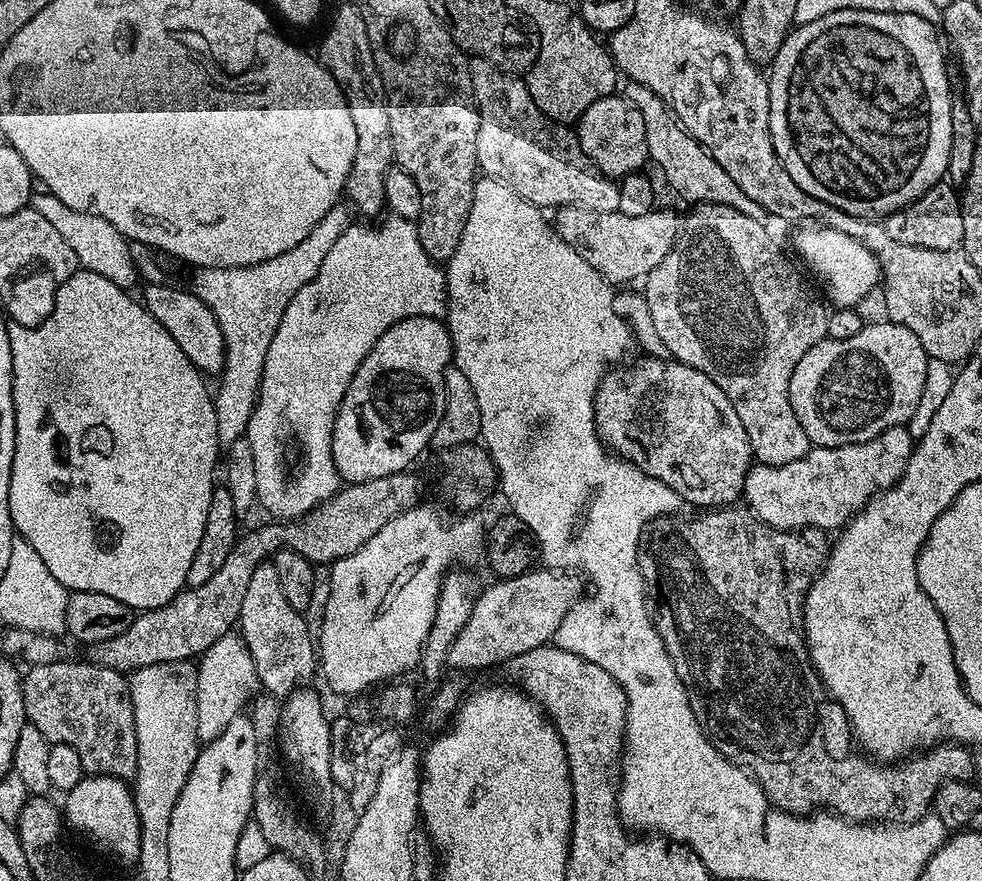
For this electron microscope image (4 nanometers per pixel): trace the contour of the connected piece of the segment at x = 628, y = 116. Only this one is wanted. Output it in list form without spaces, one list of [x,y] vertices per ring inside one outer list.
[[[613,94],[595,100],[578,121],[580,145],[585,154],[600,168],[604,176],[623,178],[639,173],[649,159],[646,126],[642,114],[623,95]]]

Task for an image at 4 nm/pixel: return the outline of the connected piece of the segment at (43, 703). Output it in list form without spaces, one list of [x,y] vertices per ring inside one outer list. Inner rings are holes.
[[[65,658],[49,664],[33,664],[22,676],[24,715],[47,738],[49,745],[73,744],[82,758],[85,773],[93,776],[115,774],[125,782],[136,779],[138,738],[134,726],[134,710],[128,682],[123,672],[89,663],[87,659]]]

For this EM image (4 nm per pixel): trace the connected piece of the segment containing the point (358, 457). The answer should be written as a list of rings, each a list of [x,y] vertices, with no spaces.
[[[411,316],[402,322],[398,322],[393,328],[386,330],[386,334],[382,334],[382,338],[378,338],[378,342],[372,347],[370,354],[366,354],[362,366],[358,366],[358,370],[353,374],[350,386],[340,403],[340,409],[336,411],[336,421],[334,422],[334,430],[332,431],[332,457],[334,458],[334,466],[340,473],[341,481],[348,484],[361,484],[370,478],[382,478],[386,474],[403,472],[409,466],[412,466],[412,463],[416,460],[416,455],[424,447],[427,449],[431,445],[434,430],[438,430],[438,422],[442,418],[444,407],[446,406],[444,371],[452,363],[452,335],[448,332],[447,323],[435,316]]]

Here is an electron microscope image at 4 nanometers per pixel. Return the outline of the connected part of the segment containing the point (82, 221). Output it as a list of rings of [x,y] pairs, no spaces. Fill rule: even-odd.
[[[44,194],[44,197],[38,201],[38,207],[40,212],[53,223],[58,234],[62,234],[66,242],[70,242],[70,250],[74,250],[83,271],[102,274],[102,278],[110,278],[114,286],[125,290],[131,289],[132,283],[137,283],[138,273],[128,249],[130,242],[113,224],[106,222],[106,218],[98,218],[89,212],[72,210],[57,196],[51,194]]]

